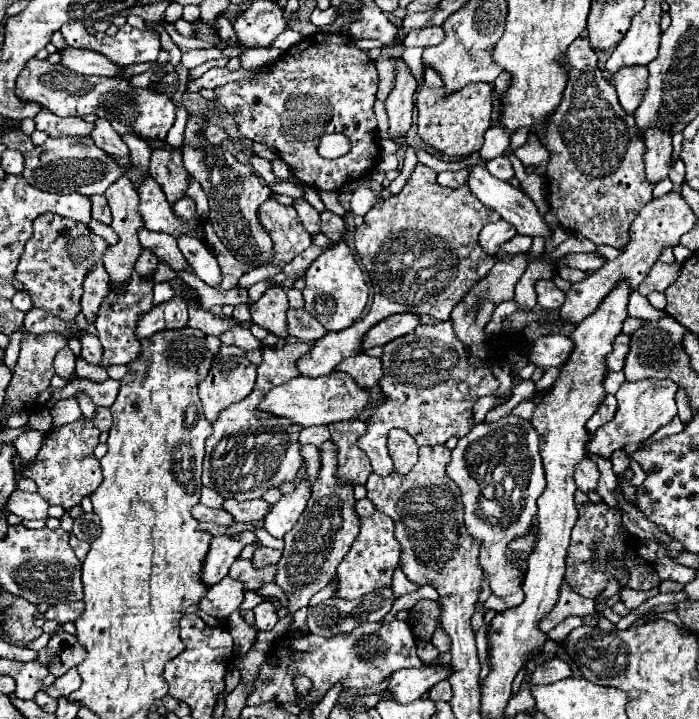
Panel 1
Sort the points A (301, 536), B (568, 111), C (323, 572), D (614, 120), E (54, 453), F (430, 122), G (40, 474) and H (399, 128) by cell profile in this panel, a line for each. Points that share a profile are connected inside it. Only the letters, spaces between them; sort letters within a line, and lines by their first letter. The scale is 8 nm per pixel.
A C
B D
E G
F
H

